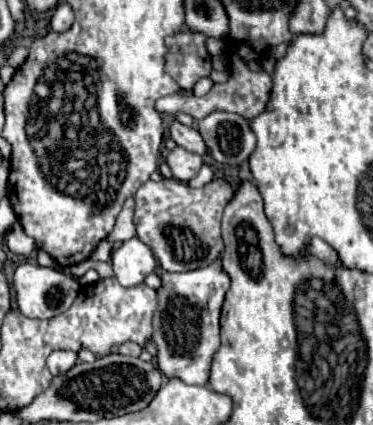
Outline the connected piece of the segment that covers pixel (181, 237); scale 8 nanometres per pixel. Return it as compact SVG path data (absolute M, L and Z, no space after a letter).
M214 178L202 188L190 188L180 180L160 182L148 180L134 194L136 210L134 224L136 236L150 246L160 266L166 272L186 272L194 268L202 268L216 260L216 256L224 250L222 234L220 234L220 218L224 206L232 200L234 188L226 178Z

